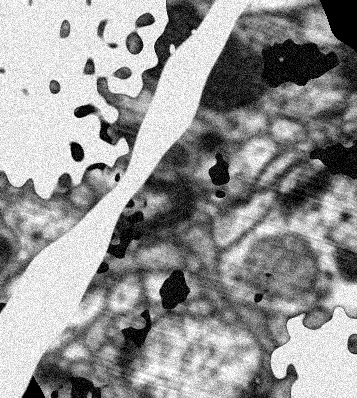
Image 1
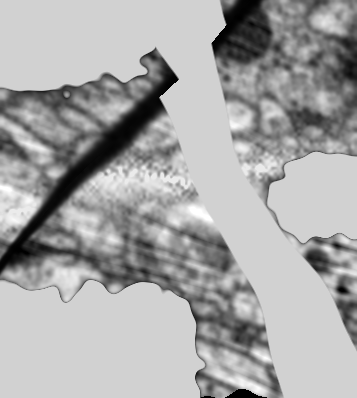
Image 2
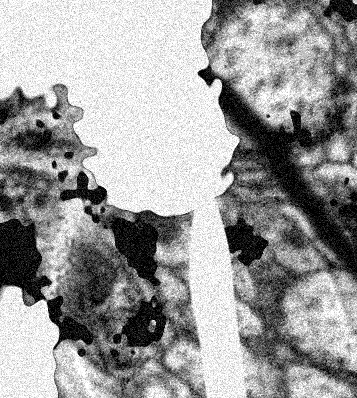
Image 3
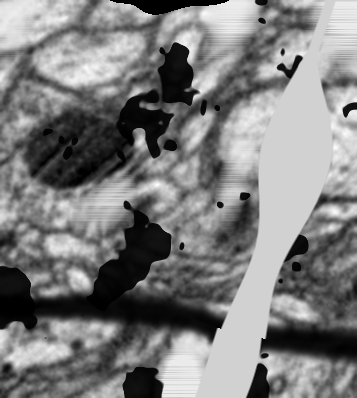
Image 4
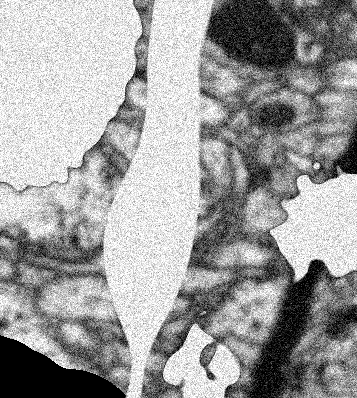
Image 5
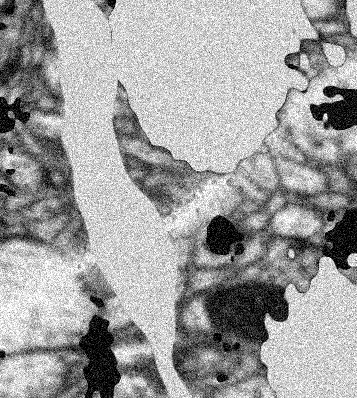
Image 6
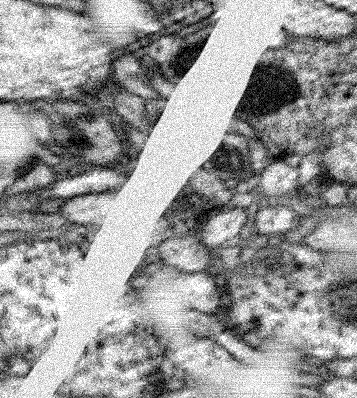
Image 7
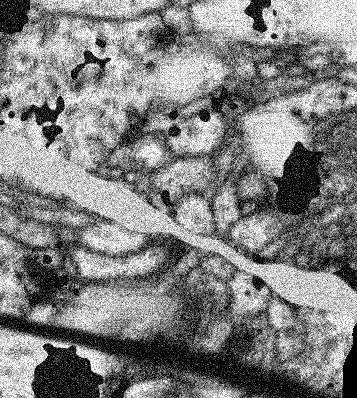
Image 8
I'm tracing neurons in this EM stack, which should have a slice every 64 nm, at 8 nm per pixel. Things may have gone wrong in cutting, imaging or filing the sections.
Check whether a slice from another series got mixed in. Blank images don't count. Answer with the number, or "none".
none

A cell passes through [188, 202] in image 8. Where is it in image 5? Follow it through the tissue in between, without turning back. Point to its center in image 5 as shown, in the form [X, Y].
[213, 151]

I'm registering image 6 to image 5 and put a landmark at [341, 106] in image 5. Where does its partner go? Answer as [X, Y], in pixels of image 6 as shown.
[99, 284]

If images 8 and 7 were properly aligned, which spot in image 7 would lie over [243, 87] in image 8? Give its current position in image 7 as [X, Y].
[245, 342]

